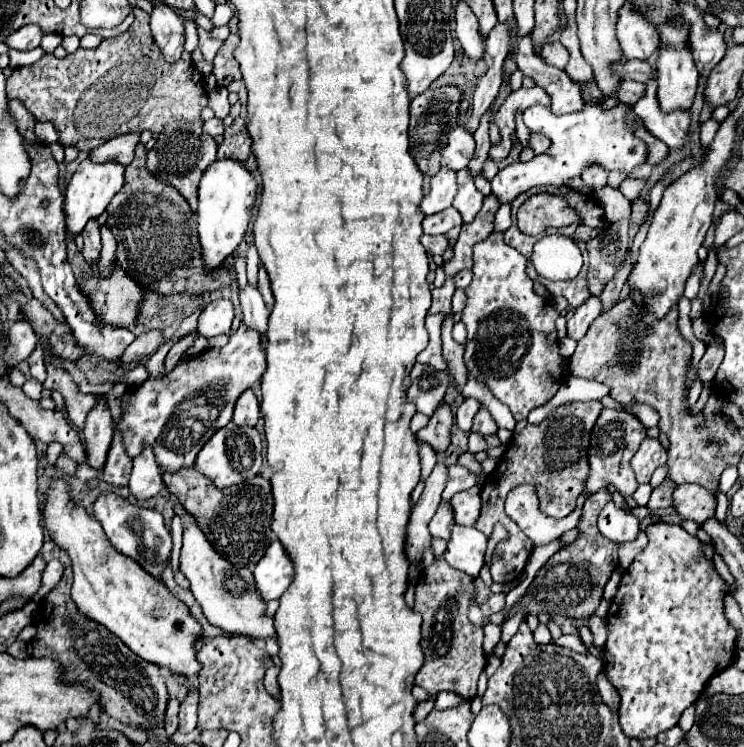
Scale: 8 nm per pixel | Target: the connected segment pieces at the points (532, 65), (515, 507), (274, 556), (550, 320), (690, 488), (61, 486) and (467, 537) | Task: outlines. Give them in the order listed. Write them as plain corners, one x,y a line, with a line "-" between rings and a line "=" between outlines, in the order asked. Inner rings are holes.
525,36
519,42
515,60
523,76
533,78
537,86
541,86
543,90
547,90
547,94
551,94
551,110
555,114
567,114
583,108
585,100
581,96
581,90
571,84
571,78
565,70
547,64
543,56
533,50
529,36
=
527,484
511,490
505,504
511,508
511,510
507,508
507,514
517,522
535,546
549,544
555,538
559,538
563,532
573,530
581,514
581,510
575,510
561,520
541,514
535,488
=
273,540
259,564
255,566
255,582
265,602
273,598
281,598
281,594
289,588
295,578
295,564
287,558
287,550
279,540
=
501,232
477,242
473,258
473,280
465,288
467,306
461,318
467,326
467,370
509,406
515,422
521,422
527,420
529,410
553,398
565,380
567,360
559,354
555,332
559,312
533,292
533,280
525,272
527,258
505,244
-
497,330
511,330
511,334
499,334
=
679,484
673,490
673,508
685,520
695,520
703,524
715,514
715,496
697,484
=
63,480
53,482
47,490
45,528
53,542
69,552
75,578
71,596
83,614
107,626
139,658
165,666
189,680
199,676
203,670
203,664
197,660
197,644
203,636
201,624
193,618
187,604
175,598
159,578
147,574
135,560
119,554
111,542
107,542
99,522
81,506
71,504
69,486
=
455,524
451,542
447,544
443,556
449,562
449,566
477,578
483,566
485,550
487,550
487,536
483,532
479,532
475,526

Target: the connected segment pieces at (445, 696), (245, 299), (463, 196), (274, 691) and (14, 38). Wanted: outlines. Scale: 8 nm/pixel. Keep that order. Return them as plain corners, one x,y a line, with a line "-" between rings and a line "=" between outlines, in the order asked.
439,692
435,698
435,708
449,708
459,704
459,694
455,692
=
247,286
245,290
241,290
241,306
243,306
243,322
249,328
255,328
259,332
259,336
261,336
261,348
265,350
269,308
267,308
263,296
259,294
257,288
=
469,168
459,170
457,178
459,178
459,192
457,192
455,200
453,200
453,206
463,216
463,222
469,224
469,222
473,222
473,218
481,210
481,204
483,204
485,196
475,188
473,176
469,174
=
271,666
265,674
265,690
273,696
273,698
279,698
281,696
281,690
279,690
279,684
277,684
277,674
279,674
279,668
277,666
=
29,24
29,26
23,26
19,28
15,34
11,34
11,38
5,40
5,44
9,44
11,48
15,50
29,50
29,48
35,48
41,44
41,38
43,38
43,30
35,24

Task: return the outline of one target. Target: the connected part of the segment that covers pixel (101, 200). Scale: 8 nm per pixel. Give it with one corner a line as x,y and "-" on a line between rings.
85,158
79,168
75,170
71,182
67,184
65,194
65,222
67,230
71,234
79,234
89,218
97,218
103,214
103,210
109,206
111,198
123,188
125,182
125,166
119,162
93,162
91,158

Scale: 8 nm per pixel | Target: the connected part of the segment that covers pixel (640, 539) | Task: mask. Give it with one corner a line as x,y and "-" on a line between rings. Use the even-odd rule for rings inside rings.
641,532
635,540
631,542
625,542
625,544
619,544
619,564
623,570
627,570
631,566
631,562
635,560
635,556
643,550
643,546
647,544
647,536
645,532

